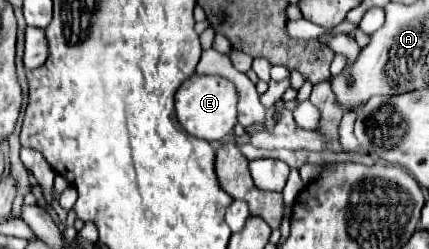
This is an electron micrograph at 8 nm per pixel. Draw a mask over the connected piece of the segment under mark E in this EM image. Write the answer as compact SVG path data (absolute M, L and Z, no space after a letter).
M194 73L190 79L182 83L176 93L176 115L182 127L204 141L220 141L234 131L238 123L238 91L232 83L218 75L198 75Z

